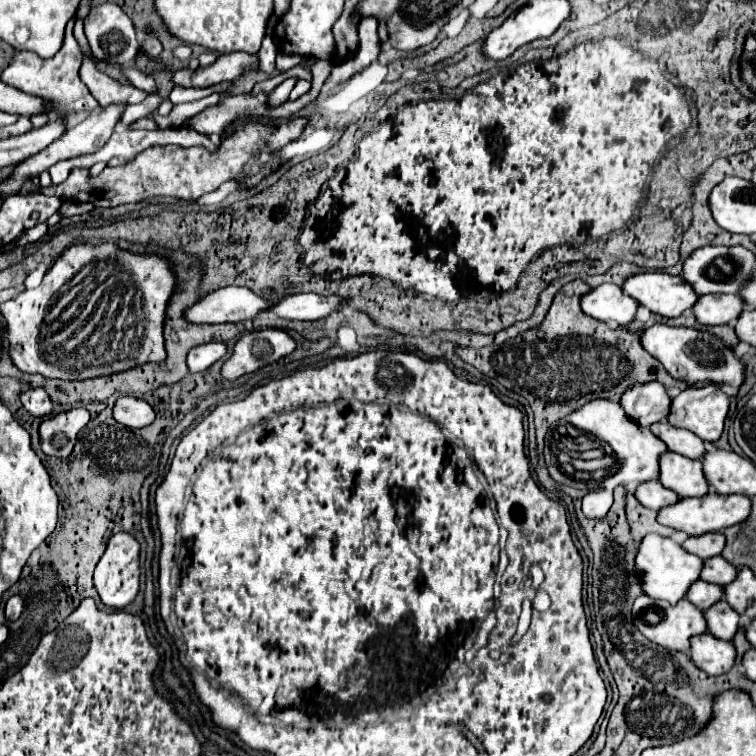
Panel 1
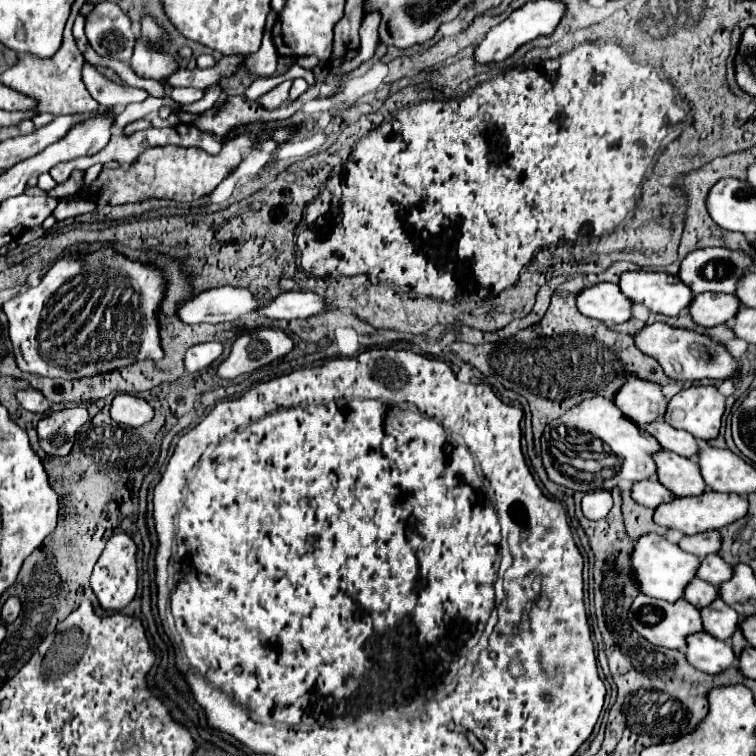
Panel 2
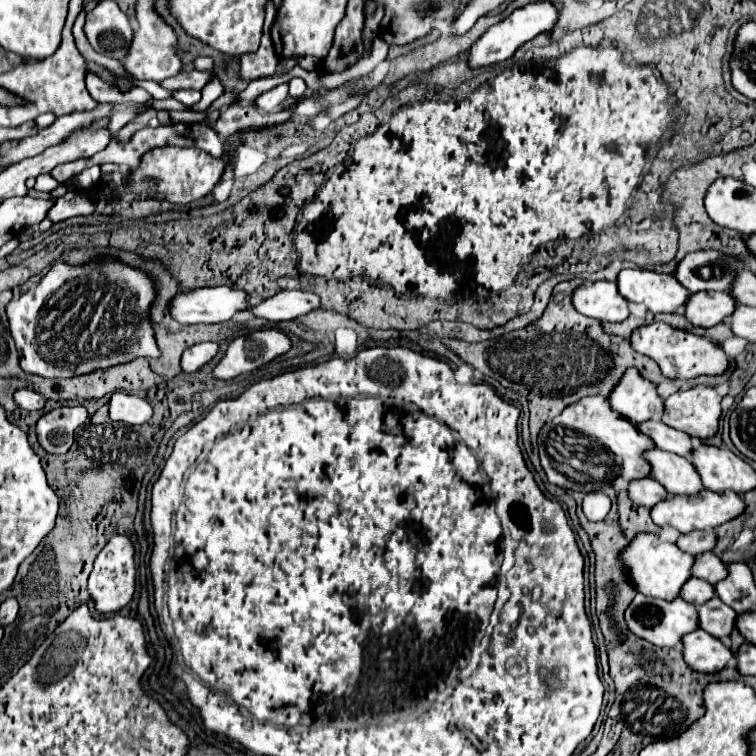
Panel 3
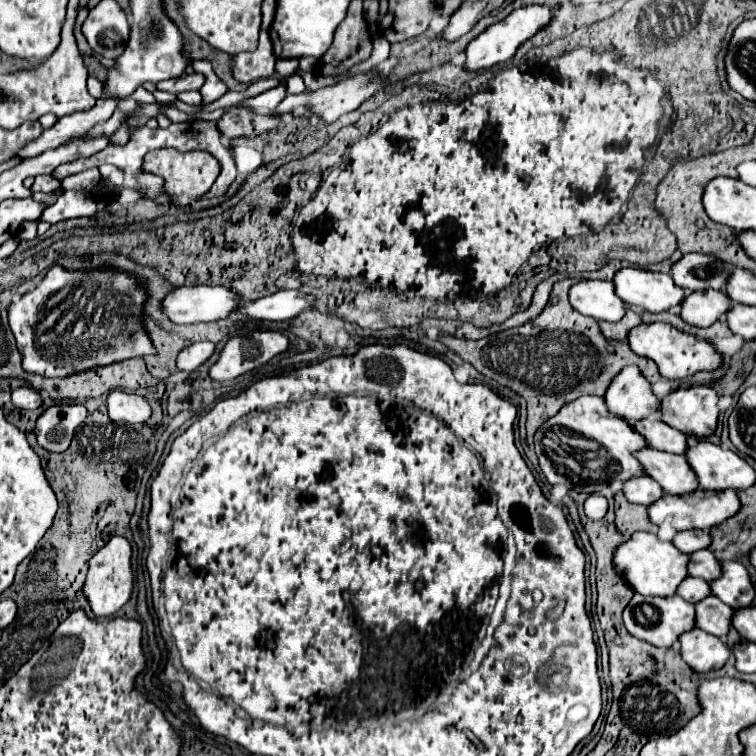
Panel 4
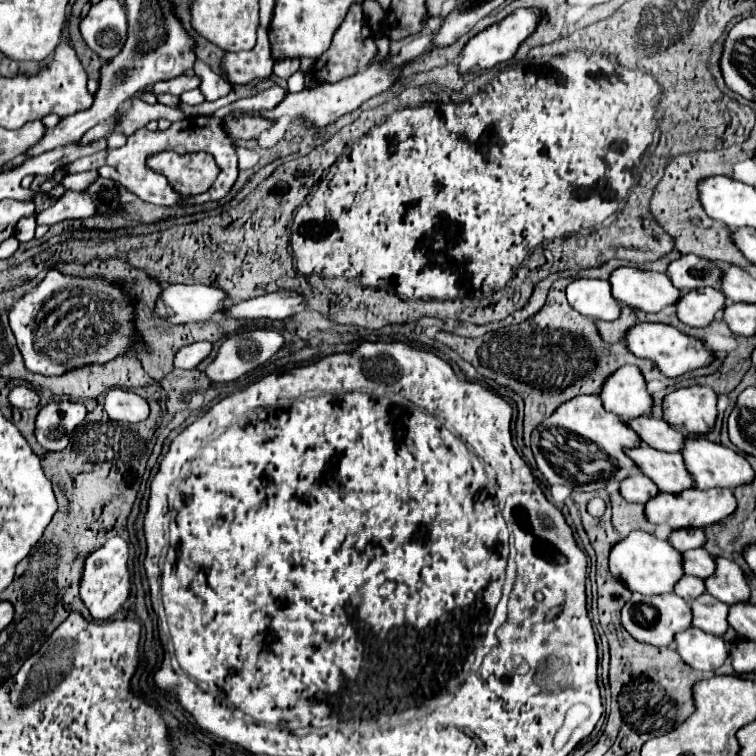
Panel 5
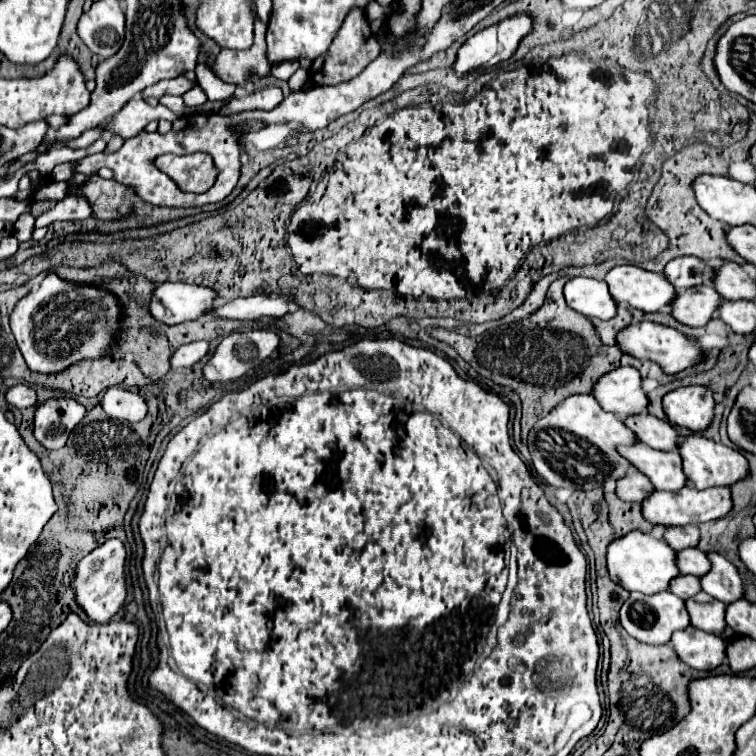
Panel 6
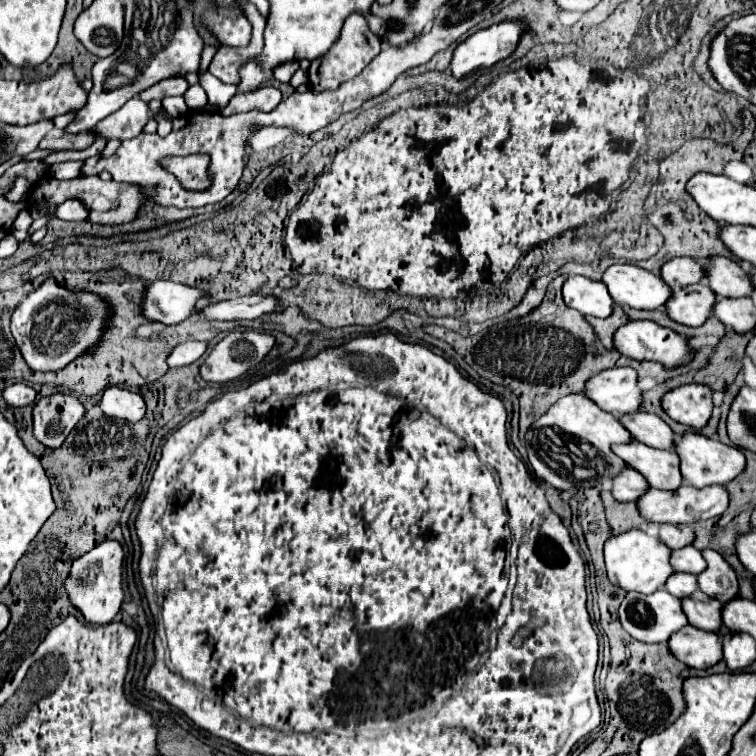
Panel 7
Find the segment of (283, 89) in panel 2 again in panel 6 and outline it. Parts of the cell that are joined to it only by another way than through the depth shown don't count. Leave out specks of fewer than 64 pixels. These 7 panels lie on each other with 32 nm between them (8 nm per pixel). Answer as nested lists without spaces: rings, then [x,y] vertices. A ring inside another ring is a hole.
[[[268,86],[262,90],[256,90],[254,94],[242,96],[242,98],[232,98],[226,106],[222,106],[218,110],[218,114],[228,116],[228,114],[236,114],[236,112],[244,112],[244,110],[272,110],[276,108],[276,104],[282,102],[282,90],[276,86]]]

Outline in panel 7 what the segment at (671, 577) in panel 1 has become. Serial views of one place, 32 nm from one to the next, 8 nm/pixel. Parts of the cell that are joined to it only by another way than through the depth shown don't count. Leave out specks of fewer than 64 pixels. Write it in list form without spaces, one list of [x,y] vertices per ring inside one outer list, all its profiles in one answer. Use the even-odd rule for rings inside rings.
[[[628,530],[614,534],[604,542],[604,562],[608,580],[624,590],[636,590],[642,594],[652,594],[658,588],[664,588],[666,578],[674,572],[668,564],[670,548],[664,546],[658,538],[646,536],[642,530]]]

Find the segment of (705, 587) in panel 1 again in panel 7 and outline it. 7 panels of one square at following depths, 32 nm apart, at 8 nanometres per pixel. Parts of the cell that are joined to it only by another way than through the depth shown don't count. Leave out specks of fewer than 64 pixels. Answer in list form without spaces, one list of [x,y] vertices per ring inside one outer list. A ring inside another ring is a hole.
[[[674,572],[668,580],[666,580],[666,590],[676,596],[676,598],[686,598],[690,596],[694,590],[698,590],[696,584],[696,576],[688,574],[688,572]]]

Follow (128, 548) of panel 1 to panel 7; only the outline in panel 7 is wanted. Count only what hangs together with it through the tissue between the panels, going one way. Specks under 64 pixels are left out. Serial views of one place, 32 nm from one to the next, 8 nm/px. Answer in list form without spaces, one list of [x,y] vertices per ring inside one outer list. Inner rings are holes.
[[[106,540],[92,548],[88,554],[76,558],[70,566],[68,578],[64,580],[64,590],[68,600],[76,610],[82,612],[84,620],[90,624],[108,624],[118,614],[124,598],[122,590],[122,546],[114,540]]]

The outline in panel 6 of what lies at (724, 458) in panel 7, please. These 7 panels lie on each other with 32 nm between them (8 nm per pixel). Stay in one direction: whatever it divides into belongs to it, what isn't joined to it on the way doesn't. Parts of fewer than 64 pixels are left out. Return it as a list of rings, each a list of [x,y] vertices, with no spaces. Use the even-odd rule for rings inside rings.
[[[688,434],[684,440],[680,440],[678,452],[682,456],[682,470],[686,474],[688,484],[696,486],[698,490],[704,490],[710,486],[730,486],[748,474],[748,462],[740,450],[708,440],[702,434]]]

